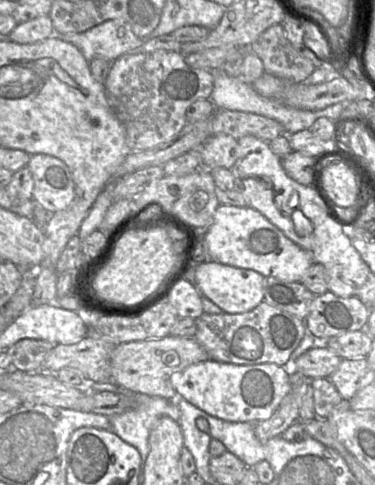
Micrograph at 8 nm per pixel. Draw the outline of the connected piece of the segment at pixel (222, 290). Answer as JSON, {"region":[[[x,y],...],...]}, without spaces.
{"region":[[[216,261],[195,266],[195,281],[198,291],[227,314],[246,313],[258,306],[264,298],[265,278],[254,270],[236,268]]]}

